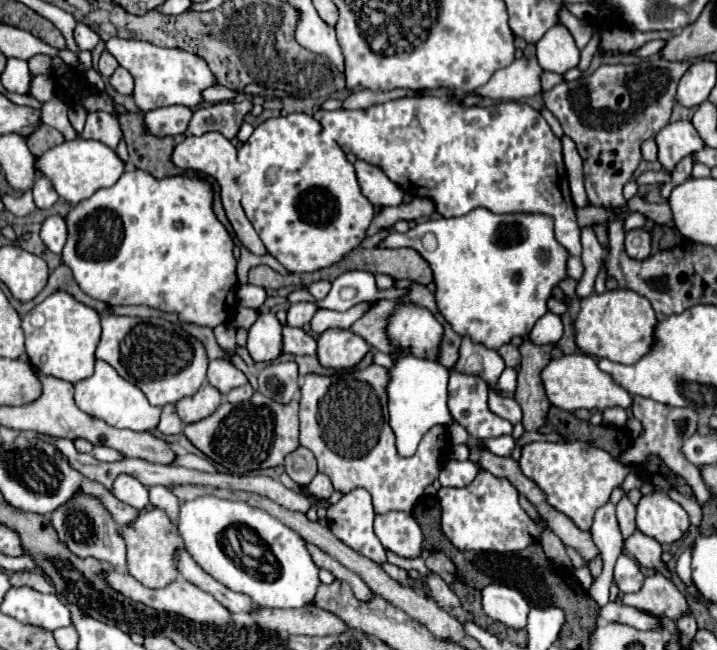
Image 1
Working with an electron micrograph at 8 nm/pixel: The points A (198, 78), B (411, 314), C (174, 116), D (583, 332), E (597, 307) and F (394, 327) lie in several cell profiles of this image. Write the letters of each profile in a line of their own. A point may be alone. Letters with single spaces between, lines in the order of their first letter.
A
B F
C
D E

